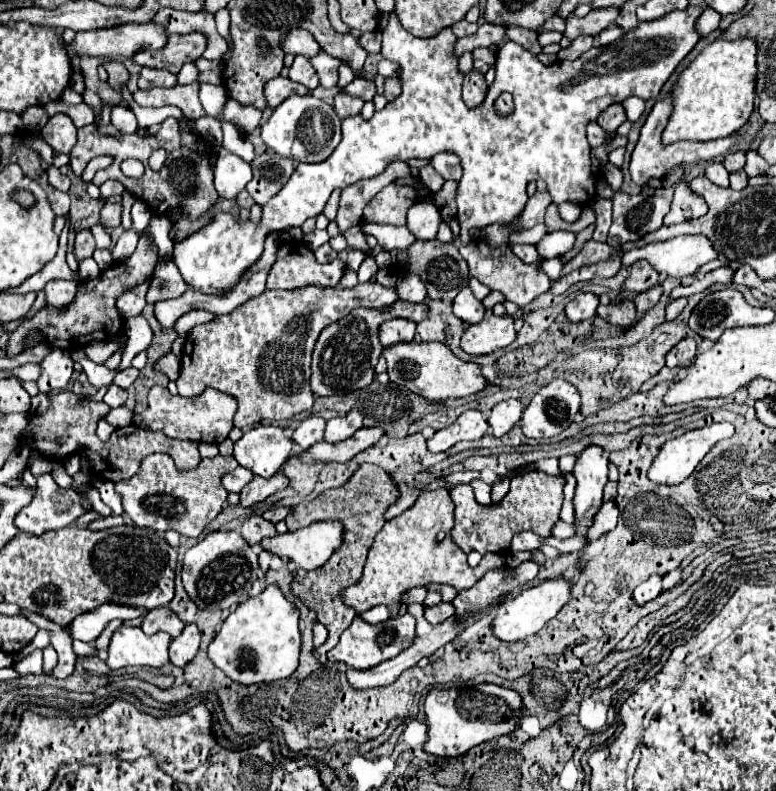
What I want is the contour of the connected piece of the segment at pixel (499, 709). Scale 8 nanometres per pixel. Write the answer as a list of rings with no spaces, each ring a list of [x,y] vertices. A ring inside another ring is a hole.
[[[480,683],[462,689],[432,687],[426,693],[426,701],[424,701],[426,723],[428,723],[428,741],[424,743],[424,751],[438,757],[464,755],[468,749],[484,741],[510,733],[518,725],[520,707],[522,707],[522,699],[516,691],[494,683]]]

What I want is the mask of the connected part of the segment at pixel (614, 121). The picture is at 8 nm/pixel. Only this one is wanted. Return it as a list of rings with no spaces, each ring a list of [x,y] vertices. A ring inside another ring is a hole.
[[[622,103],[610,105],[610,107],[598,117],[598,125],[604,125],[604,129],[610,131],[610,133],[614,133],[624,121],[626,121],[626,113],[624,113]]]

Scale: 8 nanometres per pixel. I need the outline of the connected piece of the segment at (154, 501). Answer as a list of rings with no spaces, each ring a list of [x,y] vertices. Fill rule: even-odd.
[[[156,453],[144,458],[134,477],[114,483],[114,489],[122,497],[124,515],[130,517],[134,525],[160,533],[174,529],[184,537],[198,537],[204,527],[222,511],[222,503],[226,501],[228,493],[224,491],[220,479],[236,467],[238,463],[234,457],[216,455],[212,459],[202,459],[196,469],[182,471],[176,469],[172,457]]]

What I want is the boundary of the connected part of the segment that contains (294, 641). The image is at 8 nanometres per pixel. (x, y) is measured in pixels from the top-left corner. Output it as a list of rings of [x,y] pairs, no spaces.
[[[272,583],[260,595],[248,597],[226,617],[222,629],[208,645],[208,655],[216,667],[220,667],[232,681],[242,685],[286,679],[296,671],[302,649],[298,621],[298,607],[282,593],[276,583]]]

